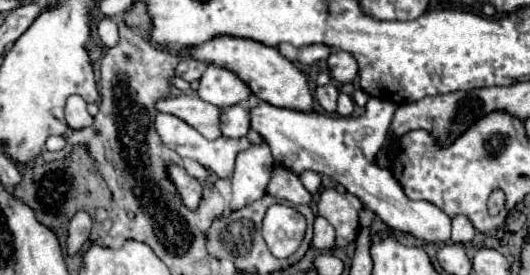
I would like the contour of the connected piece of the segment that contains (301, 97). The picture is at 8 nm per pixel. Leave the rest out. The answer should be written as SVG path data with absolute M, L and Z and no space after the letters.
M215 36L213 40L207 40L205 44L197 44L197 48L167 46L167 52L171 56L175 54L189 56L205 64L217 64L221 68L229 68L229 72L245 80L251 94L255 94L259 100L269 102L273 106L293 108L293 110L313 108L313 96L309 92L307 78L303 76L303 72L299 72L295 64L289 62L285 56L281 56L277 48L269 48L267 44L257 44L257 40L237 40L237 36Z

